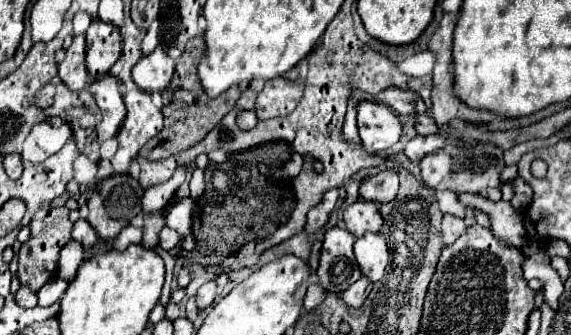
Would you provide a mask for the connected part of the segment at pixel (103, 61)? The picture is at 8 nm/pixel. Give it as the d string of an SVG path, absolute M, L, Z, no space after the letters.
M93 20L87 30L87 72L91 80L99 80L109 72L121 54L121 34L113 24Z

